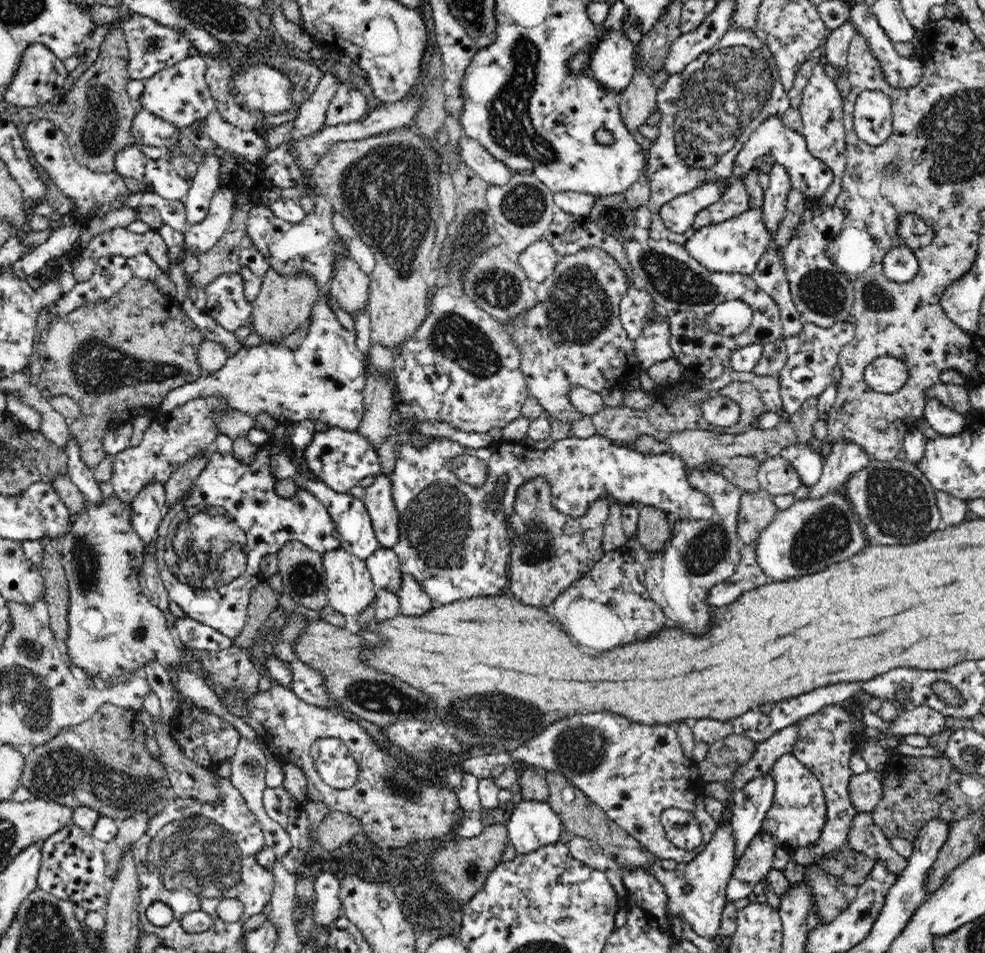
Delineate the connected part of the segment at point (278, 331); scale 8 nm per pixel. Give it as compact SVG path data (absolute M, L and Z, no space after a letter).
M269 269L264 276L258 296L252 302L252 324L254 325L254 332L259 335L264 345L273 345L275 347L282 346L282 340L292 333L294 333L300 324L306 322L311 316L311 307L314 306L317 299L317 288L315 282L306 275L299 275L293 277L283 277L274 270Z

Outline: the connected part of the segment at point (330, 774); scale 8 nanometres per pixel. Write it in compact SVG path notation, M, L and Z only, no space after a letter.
M322 738L311 750L314 766L332 788L350 788L357 780L358 765L351 751L338 738Z

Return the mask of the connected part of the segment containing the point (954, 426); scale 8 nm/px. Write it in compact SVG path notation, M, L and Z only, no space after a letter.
M928 398L925 402L922 417L938 434L942 435L958 434L959 431L964 430L969 419L969 415L954 412L935 398Z

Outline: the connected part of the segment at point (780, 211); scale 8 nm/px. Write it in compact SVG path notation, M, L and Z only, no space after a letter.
M775 163L769 172L769 186L764 193L765 219L774 233L785 218L787 196L791 190L790 174L781 164Z

